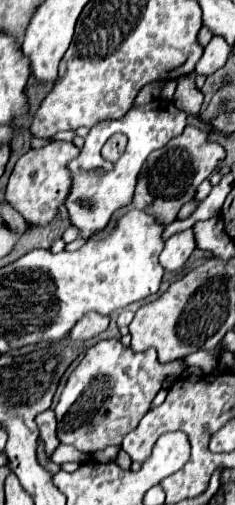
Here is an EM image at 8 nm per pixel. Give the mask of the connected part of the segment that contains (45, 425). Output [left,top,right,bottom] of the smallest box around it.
[36,409,60,459]

